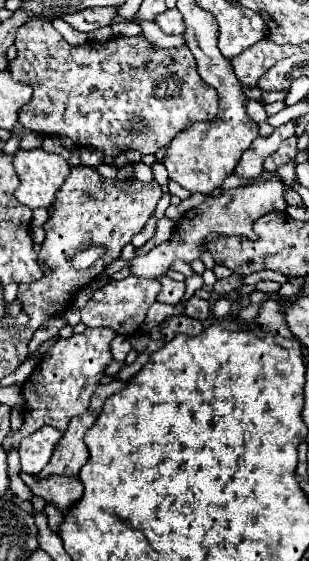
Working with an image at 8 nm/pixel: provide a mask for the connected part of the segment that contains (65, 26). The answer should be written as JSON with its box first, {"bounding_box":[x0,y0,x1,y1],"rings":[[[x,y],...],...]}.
{"bounding_box":[52,18,88,46],"rings":[[[54,18],[52,24],[54,24],[54,28],[62,34],[62,38],[64,38],[68,44],[72,44],[72,46],[80,46],[80,44],[84,44],[84,42],[88,40],[88,34],[74,30],[74,28],[72,28],[68,22],[64,22],[62,18]]]}

